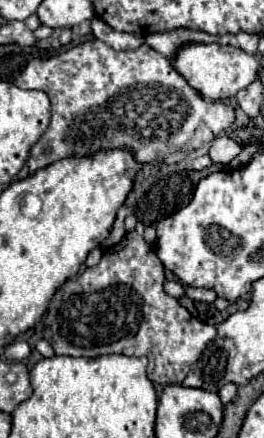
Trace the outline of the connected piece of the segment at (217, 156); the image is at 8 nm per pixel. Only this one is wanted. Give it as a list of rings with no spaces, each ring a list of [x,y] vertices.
[[[222,134],[222,136],[218,136],[212,142],[208,154],[210,154],[212,162],[216,162],[216,164],[228,164],[228,162],[232,162],[240,154],[240,150],[242,150],[242,146],[238,142],[234,142],[232,138]]]

